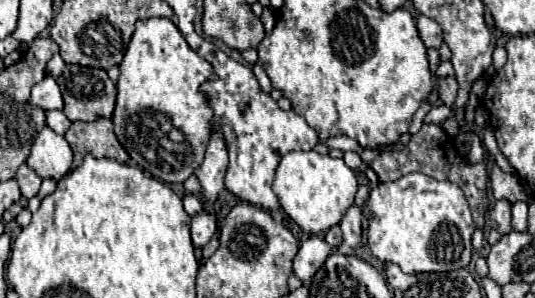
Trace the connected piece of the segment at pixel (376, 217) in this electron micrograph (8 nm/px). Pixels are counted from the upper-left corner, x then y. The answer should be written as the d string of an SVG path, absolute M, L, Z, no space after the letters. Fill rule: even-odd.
M413 172L395 182L375 186L369 196L369 208L371 208L371 218L369 218L367 242L373 256L377 256L381 262L393 262L405 274L449 272L469 264L473 254L471 234L475 230L475 224L469 212L467 198L457 184L451 184L449 180L439 182L421 172Z

